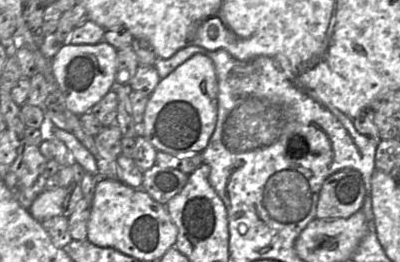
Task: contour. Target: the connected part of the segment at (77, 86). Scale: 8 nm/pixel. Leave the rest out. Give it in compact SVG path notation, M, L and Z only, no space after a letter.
M103 40L97 44L65 44L51 59L51 71L62 93L62 101L77 116L90 112L95 104L114 89L116 69L117 50Z

